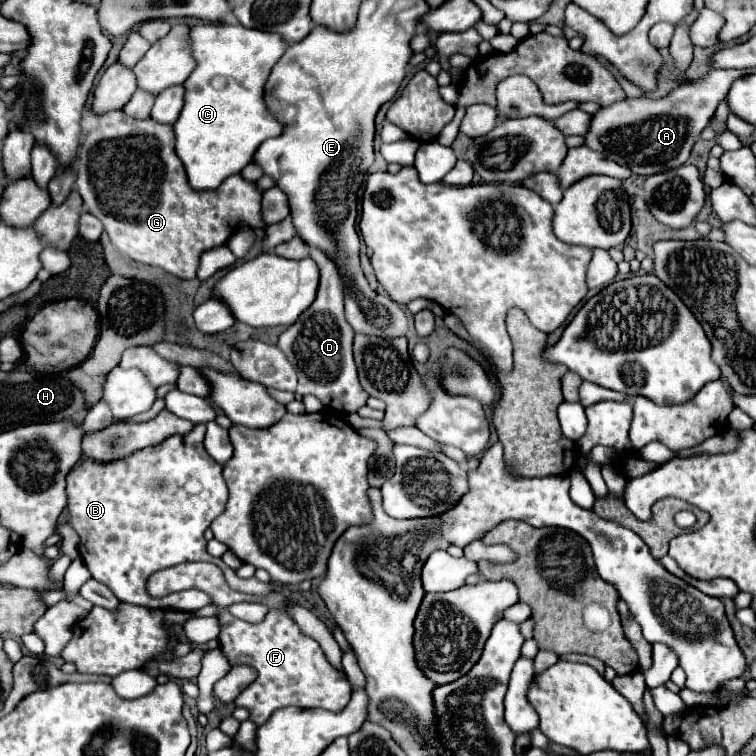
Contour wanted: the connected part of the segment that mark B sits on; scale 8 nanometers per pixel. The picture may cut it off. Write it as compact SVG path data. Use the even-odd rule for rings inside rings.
M196 425L188 435L174 435L162 445L146 447L116 463L84 459L66 477L68 523L80 537L80 557L92 577L108 585L120 601L178 611L196 611L210 605L210 595L202 591L170 593L162 599L148 595L148 575L186 561L216 563L224 571L228 585L240 593L266 597L274 591L270 583L260 583L256 577L236 577L222 559L206 551L204 531L226 509L228 487L222 477L222 465L210 459L202 445L204 431L204 425Z

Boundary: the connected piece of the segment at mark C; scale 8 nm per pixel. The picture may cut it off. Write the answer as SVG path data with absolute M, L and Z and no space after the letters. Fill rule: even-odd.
M202 23L192 27L192 55L196 59L196 69L186 79L186 103L184 109L174 123L176 131L176 153L182 159L188 181L194 189L216 189L226 177L240 173L252 159L258 147L270 139L278 137L282 133L282 123L268 113L264 103L264 85L266 79L276 65L276 61L286 51L286 41L278 33L258 31L258 29L246 29L244 25L226 25L226 23ZM226 81L224 89L216 89Z

